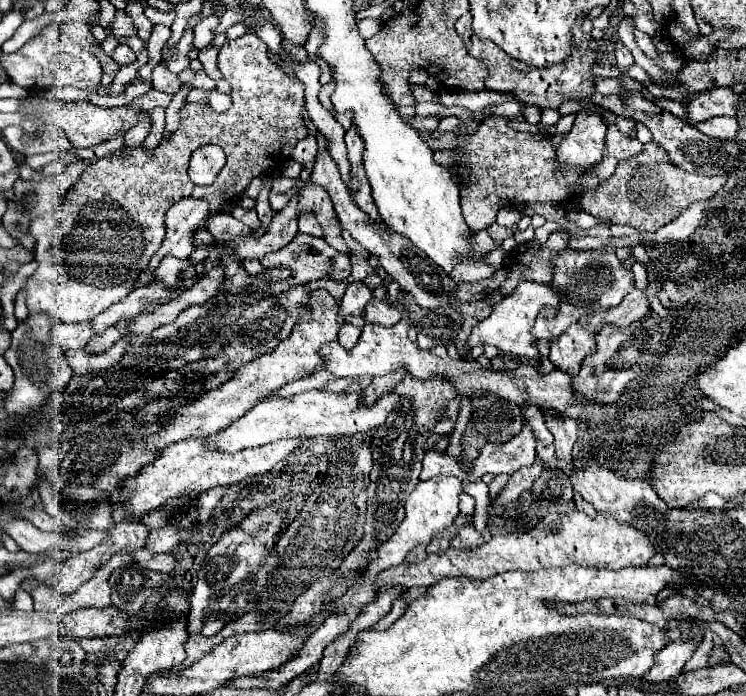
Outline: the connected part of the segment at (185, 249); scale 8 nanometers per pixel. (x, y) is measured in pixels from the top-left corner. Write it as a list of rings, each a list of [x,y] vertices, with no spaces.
[[[183,198],[175,206],[171,206],[165,214],[165,226],[167,236],[159,248],[159,252],[153,256],[149,270],[139,276],[139,282],[145,284],[149,280],[149,272],[157,266],[157,262],[171,254],[171,256],[189,256],[193,252],[193,238],[195,228],[199,228],[209,218],[209,204],[199,198]]]

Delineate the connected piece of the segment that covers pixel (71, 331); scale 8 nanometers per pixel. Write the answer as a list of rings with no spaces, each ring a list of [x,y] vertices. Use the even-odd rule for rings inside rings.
[[[91,322],[87,324],[57,324],[53,328],[53,340],[63,350],[83,350],[85,344],[95,336]]]

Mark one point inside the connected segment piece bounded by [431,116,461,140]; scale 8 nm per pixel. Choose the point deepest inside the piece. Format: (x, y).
(450, 124)

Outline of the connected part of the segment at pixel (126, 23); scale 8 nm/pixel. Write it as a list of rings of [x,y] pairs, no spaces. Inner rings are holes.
[[[117,10],[115,22],[109,26],[109,30],[111,30],[111,34],[113,34],[115,38],[123,38],[123,36],[135,34],[135,26],[133,26],[133,22],[131,22],[131,16],[129,16],[125,10]]]

